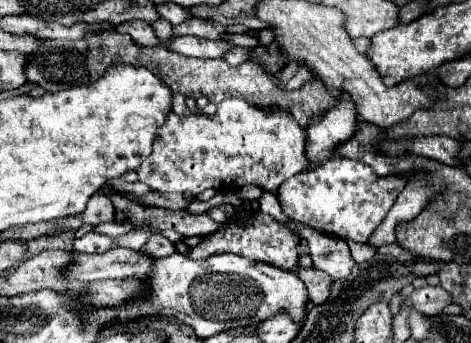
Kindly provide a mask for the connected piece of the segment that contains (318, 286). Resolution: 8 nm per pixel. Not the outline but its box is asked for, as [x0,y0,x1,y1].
[293,266,333,304]

